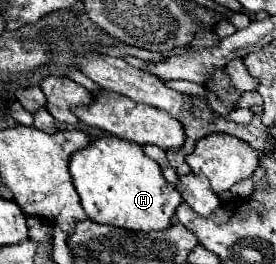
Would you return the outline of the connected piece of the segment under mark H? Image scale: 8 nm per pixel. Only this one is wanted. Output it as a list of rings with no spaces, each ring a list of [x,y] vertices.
[[[119,137],[95,139],[71,157],[73,185],[91,221],[109,223],[129,231],[163,231],[171,227],[177,205],[183,201],[179,191],[161,173],[161,167],[143,155],[141,145]]]

